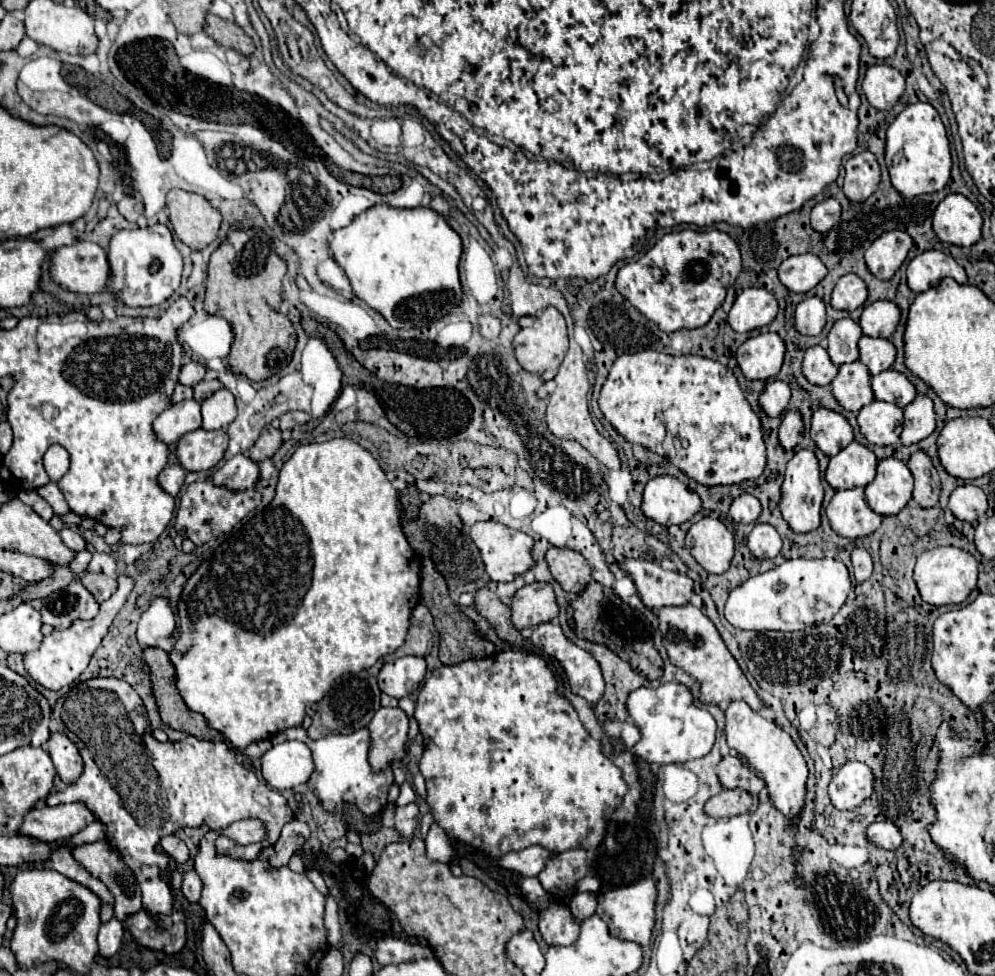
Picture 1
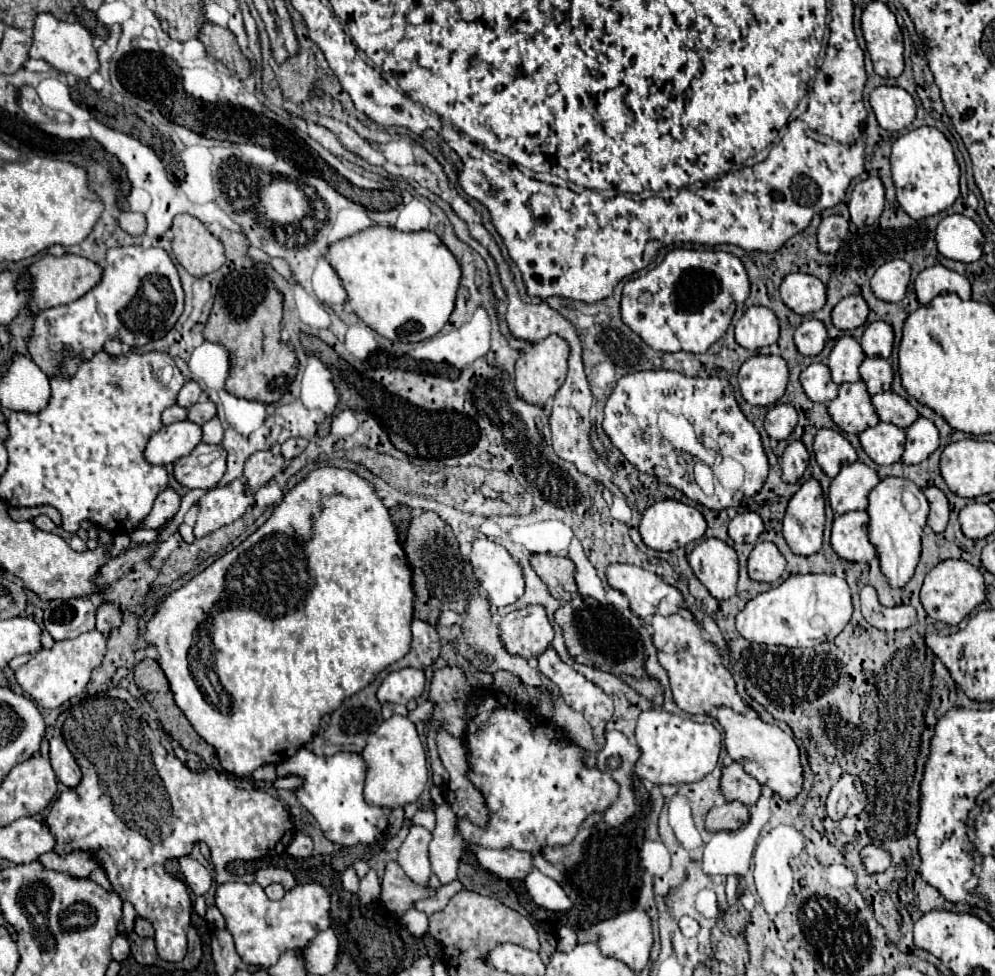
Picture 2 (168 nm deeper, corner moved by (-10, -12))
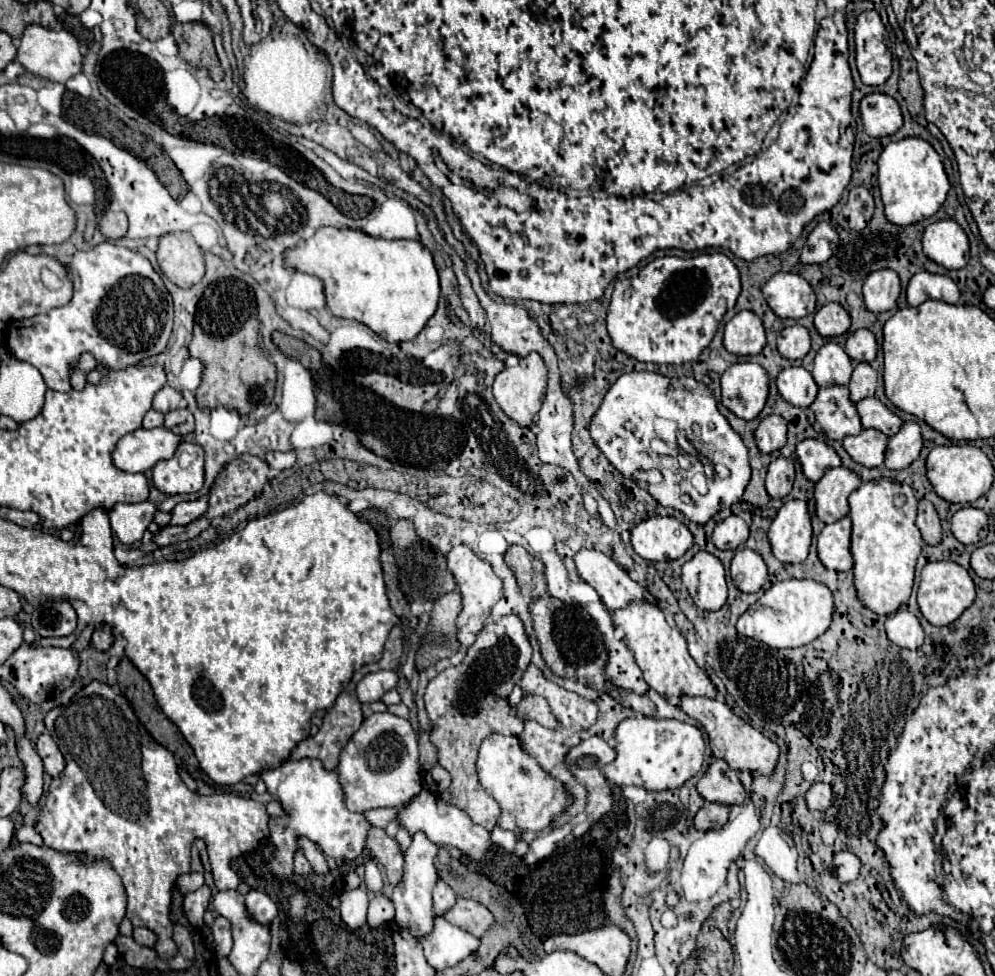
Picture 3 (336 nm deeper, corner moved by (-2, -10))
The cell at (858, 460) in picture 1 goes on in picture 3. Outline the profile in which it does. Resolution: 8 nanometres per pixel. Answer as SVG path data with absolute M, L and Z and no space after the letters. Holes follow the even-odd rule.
M831 468L817 484L815 484L815 510L817 518L825 524L833 524L845 518L849 512L847 498L859 488L861 480L849 468Z

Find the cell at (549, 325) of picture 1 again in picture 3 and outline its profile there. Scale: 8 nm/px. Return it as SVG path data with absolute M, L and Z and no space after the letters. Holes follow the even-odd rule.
M531 352L529 356L521 358L517 366L507 368L501 374L497 374L495 384L493 384L493 396L495 396L497 404L521 428L531 428L535 424L537 412L543 404L545 390L547 390L547 368L537 352Z

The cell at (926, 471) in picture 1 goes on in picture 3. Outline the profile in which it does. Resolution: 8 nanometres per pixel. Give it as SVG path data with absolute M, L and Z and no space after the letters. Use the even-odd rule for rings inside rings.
M927 500L919 502L919 512L917 512L915 526L921 530L923 540L929 546L937 546L941 542L941 522L939 522L939 516L937 516L931 502L927 502Z

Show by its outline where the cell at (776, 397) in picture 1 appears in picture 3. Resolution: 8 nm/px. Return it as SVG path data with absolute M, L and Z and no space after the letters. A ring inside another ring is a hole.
M775 414L763 418L755 432L755 442L761 454L771 454L783 448L787 442L787 422Z

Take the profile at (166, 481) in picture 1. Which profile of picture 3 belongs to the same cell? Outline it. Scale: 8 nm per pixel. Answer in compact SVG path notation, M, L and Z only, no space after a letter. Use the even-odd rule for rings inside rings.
M137 502L137 504L115 504L109 510L111 528L123 544L135 544L143 538L145 530L153 522L155 506L151 502Z

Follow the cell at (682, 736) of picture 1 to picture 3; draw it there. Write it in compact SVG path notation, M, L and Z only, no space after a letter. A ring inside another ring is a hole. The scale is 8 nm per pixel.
M637 714L619 722L615 728L615 760L601 768L607 782L615 786L639 786L645 790L661 792L681 788L691 780L703 764L705 740L697 726L679 720L659 720Z

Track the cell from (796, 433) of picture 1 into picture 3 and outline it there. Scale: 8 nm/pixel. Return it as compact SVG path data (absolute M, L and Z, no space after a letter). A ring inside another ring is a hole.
M783 456L773 460L769 466L769 472L767 472L767 480L765 480L767 494L771 498L785 498L791 492L793 478L795 478L795 470L793 470L791 460L787 460Z

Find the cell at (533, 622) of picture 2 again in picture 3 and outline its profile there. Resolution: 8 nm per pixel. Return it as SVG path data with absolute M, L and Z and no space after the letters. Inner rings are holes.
M503 616L499 620L491 620L477 636L475 644L467 650L467 656L463 658L463 662L459 666L451 666L445 668L443 672L439 672L427 686L425 692L425 706L429 712L429 718L435 724L435 730L431 730L431 742L437 746L439 750L439 764L451 774L453 782L449 786L449 800L463 808L471 820L487 830L493 830L493 826L497 824L497 818L501 816L501 808L495 802L495 798L491 794L485 792L485 788L479 784L479 776L477 776L477 754L479 754L479 746L481 742L489 736L489 734L503 734L503 736L519 736L519 732L523 732L523 720L521 718L511 718L509 716L509 694L513 690L513 686L521 680L523 672L527 670L531 662L531 644L525 636L523 624L519 620L519 616Z

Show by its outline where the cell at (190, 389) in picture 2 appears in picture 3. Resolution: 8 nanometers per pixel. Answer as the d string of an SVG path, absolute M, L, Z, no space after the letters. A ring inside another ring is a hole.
M163 386L163 388L155 394L155 398L153 398L153 410L167 414L167 412L179 408L181 398L183 398L183 396L181 396L177 390L173 390L171 386Z

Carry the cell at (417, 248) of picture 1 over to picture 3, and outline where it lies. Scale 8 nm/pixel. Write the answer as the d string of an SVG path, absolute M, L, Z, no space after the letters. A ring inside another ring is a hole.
M327 226L327 228L319 228L311 238L307 238L303 246L287 248L283 260L287 268L323 280L327 308L337 318L357 320L369 326L377 336L381 336L387 342L413 340L437 310L437 300L439 300L437 268L433 264L431 252L421 242L415 240L379 240L359 230L349 230L349 228L339 230Z

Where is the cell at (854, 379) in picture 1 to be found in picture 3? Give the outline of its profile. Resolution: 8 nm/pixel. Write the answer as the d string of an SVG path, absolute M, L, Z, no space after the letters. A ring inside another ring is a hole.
M827 386L821 388L815 402L809 406L809 410L813 412L813 430L817 434L825 434L829 440L843 440L849 434L859 434L863 430L861 422L859 422L859 414L855 410L855 404L851 404L849 396L847 396L847 386Z

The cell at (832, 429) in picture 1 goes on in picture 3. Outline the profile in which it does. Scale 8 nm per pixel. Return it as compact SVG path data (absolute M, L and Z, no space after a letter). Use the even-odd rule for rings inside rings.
M803 440L803 442L799 442L795 454L801 462L805 478L811 480L811 482L819 482L829 468L841 466L841 460L835 454L835 450L831 446L827 446L825 442L821 442L821 440Z

